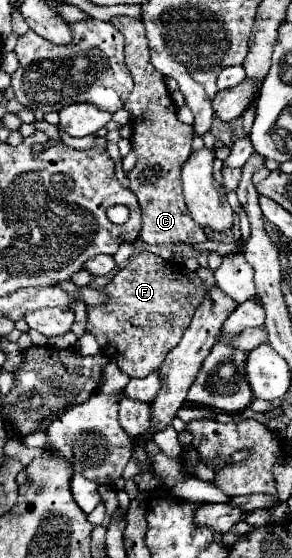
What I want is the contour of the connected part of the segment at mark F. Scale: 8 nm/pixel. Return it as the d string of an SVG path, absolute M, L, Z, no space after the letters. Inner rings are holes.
M148 251L134 255L130 265L120 269L102 291L108 299L98 307L88 307L86 331L96 337L102 355L116 361L118 369L130 377L146 377L160 367L206 297L206 287L194 271Z

